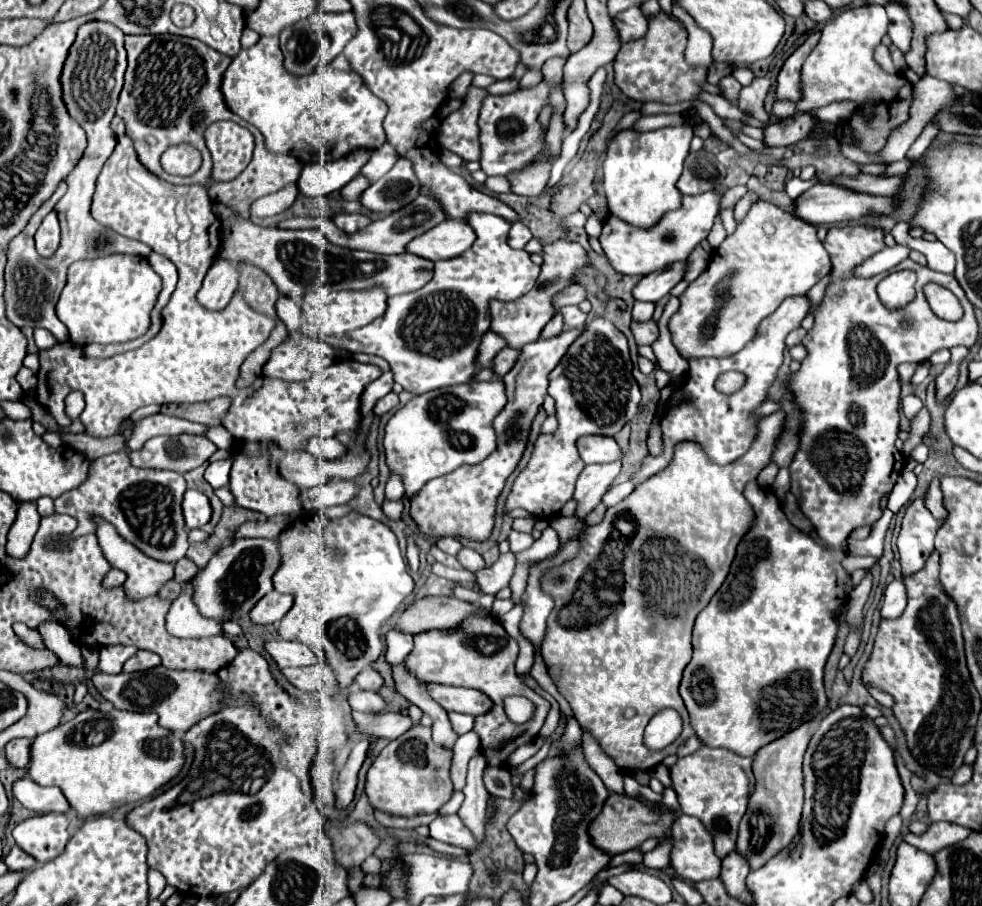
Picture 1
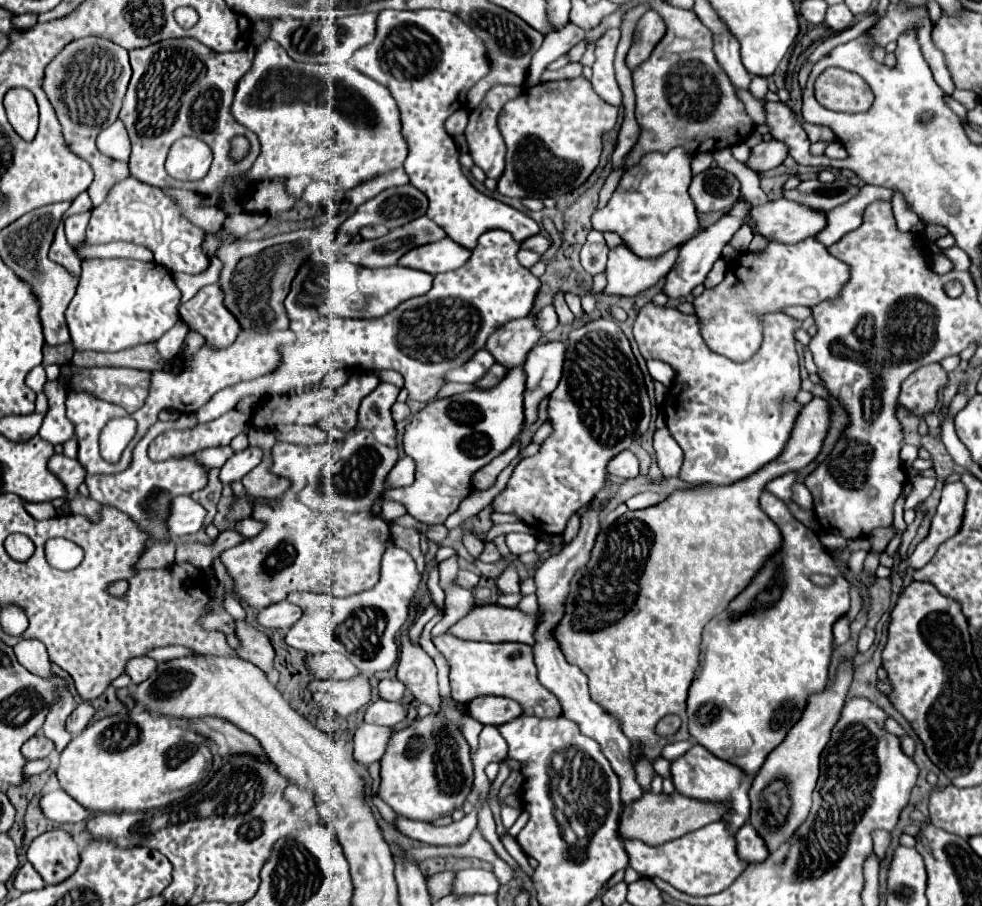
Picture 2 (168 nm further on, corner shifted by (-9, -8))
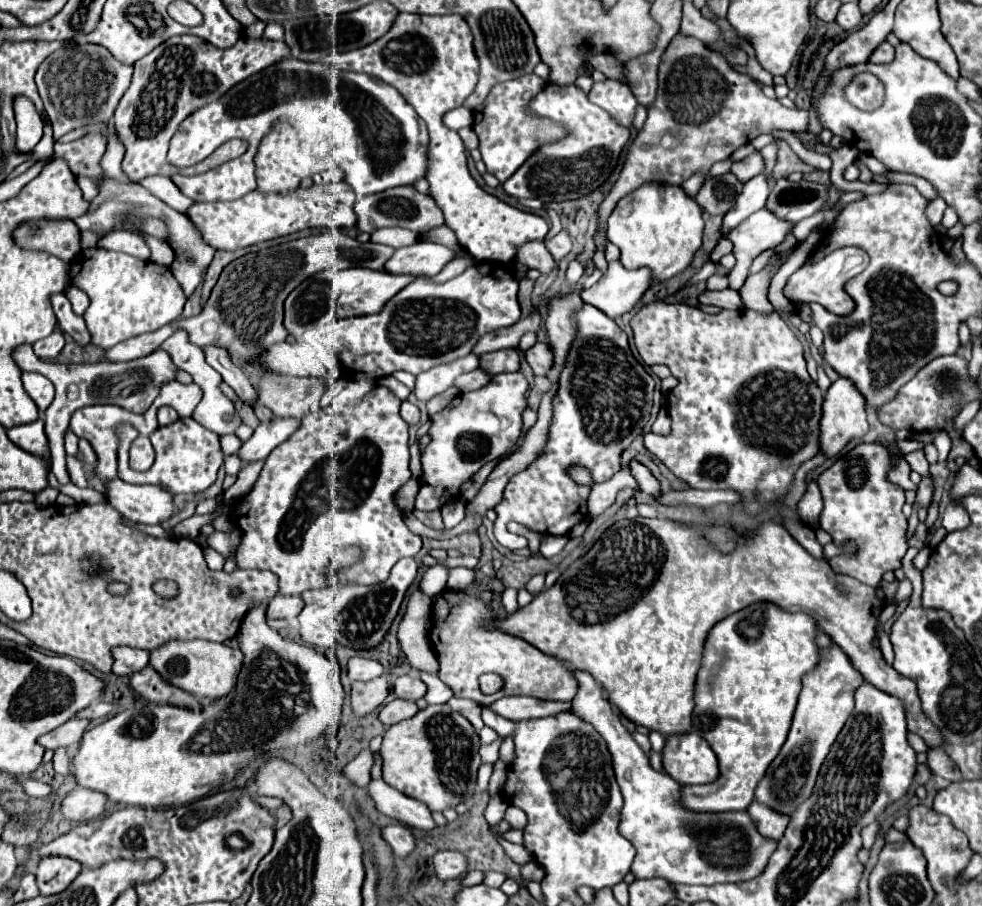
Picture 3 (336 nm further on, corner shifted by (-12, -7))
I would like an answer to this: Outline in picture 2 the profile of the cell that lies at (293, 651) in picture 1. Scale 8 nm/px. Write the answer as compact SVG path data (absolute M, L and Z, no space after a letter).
M313 654L307 658L307 666L315 678L349 680L359 674L359 670L341 654Z

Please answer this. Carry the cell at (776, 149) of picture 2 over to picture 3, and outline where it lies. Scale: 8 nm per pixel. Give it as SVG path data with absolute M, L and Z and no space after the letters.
M754 151L750 157L734 163L734 165L732 165L732 173L734 173L742 183L746 183L748 179L760 175L760 173L764 171L764 167L766 167L766 165L764 165L762 155L760 155L758 151Z

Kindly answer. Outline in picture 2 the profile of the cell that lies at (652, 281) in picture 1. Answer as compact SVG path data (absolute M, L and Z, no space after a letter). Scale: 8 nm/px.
M739 198L739 202L725 214L721 216L713 226L697 232L697 236L693 236L681 250L679 250L679 256L671 268L671 272L667 274L667 284L665 284L665 294L671 296L671 298L681 298L681 296L687 296L691 294L691 290L697 286L697 284L703 284L705 276L709 274L709 270L713 268L715 260L721 258L721 250L723 246L733 238L733 234L745 224L747 220L747 214L751 210L751 202L747 198Z

